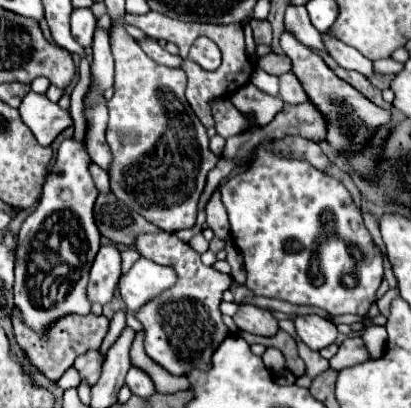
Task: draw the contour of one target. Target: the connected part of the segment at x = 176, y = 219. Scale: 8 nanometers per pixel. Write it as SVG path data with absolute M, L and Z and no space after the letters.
M124 23L112 29L110 43L116 59L114 97L106 101L110 115L106 141L114 155L110 189L162 231L190 229L196 225L198 199L206 187L206 175L222 157L210 151L206 127L184 97L186 73L152 61L124 31Z

